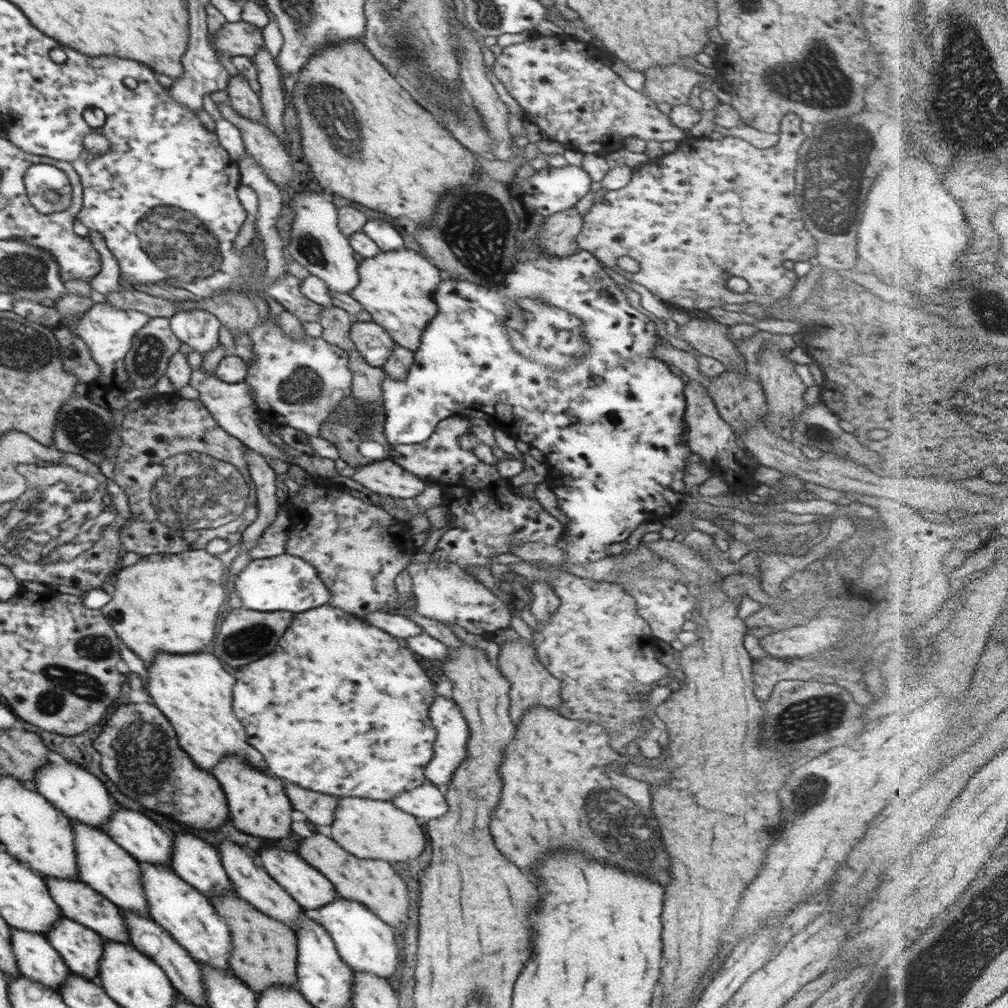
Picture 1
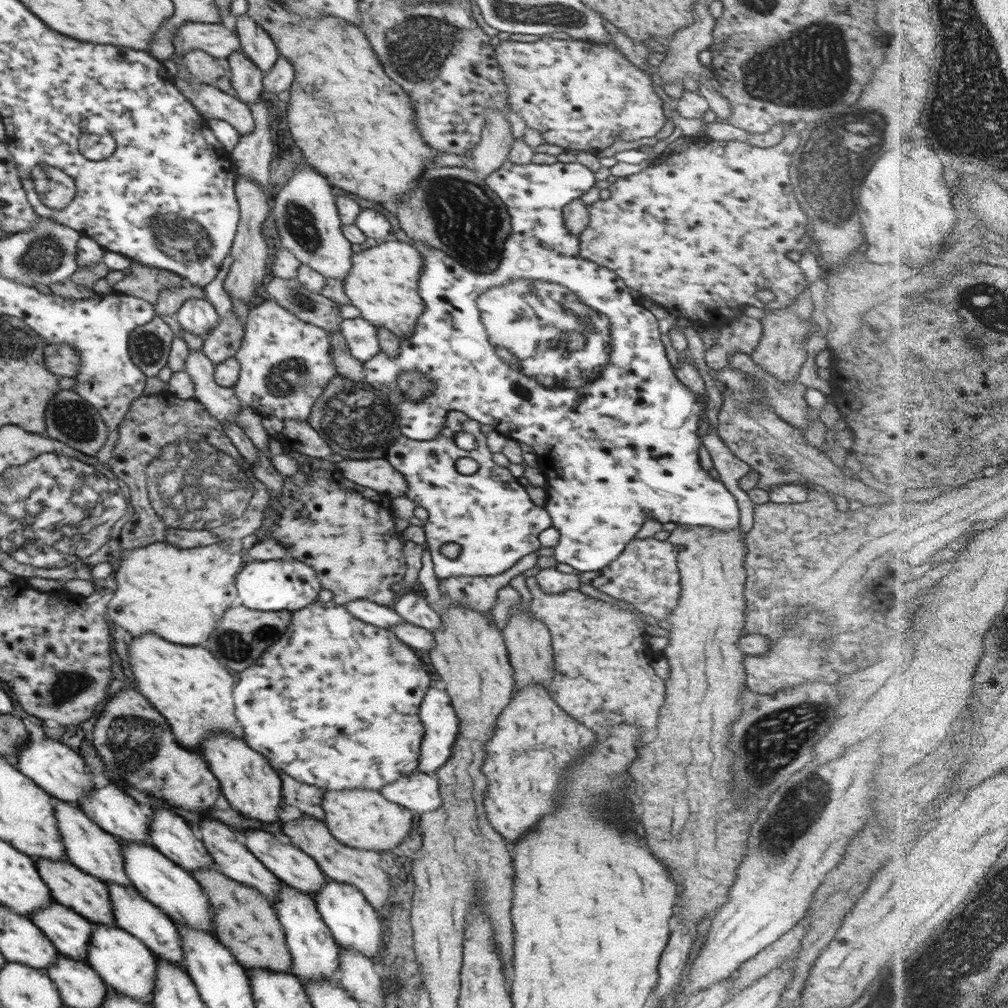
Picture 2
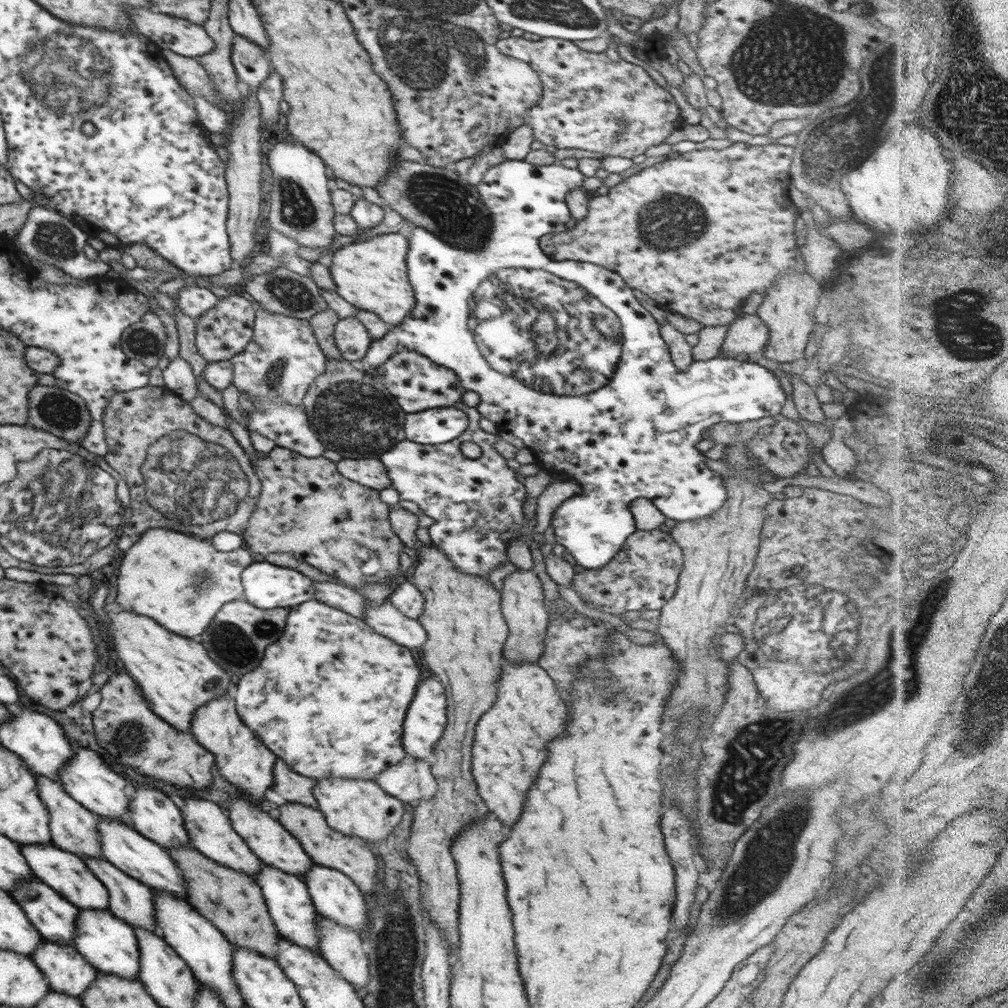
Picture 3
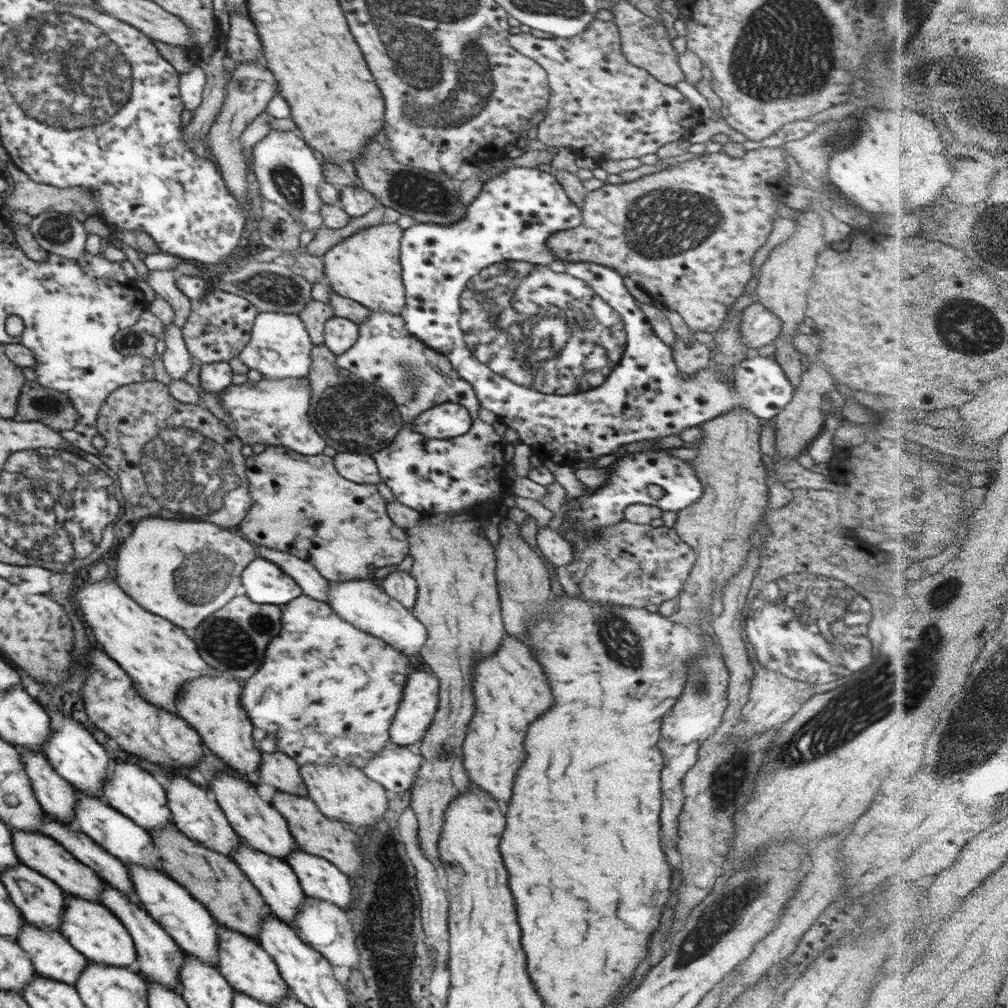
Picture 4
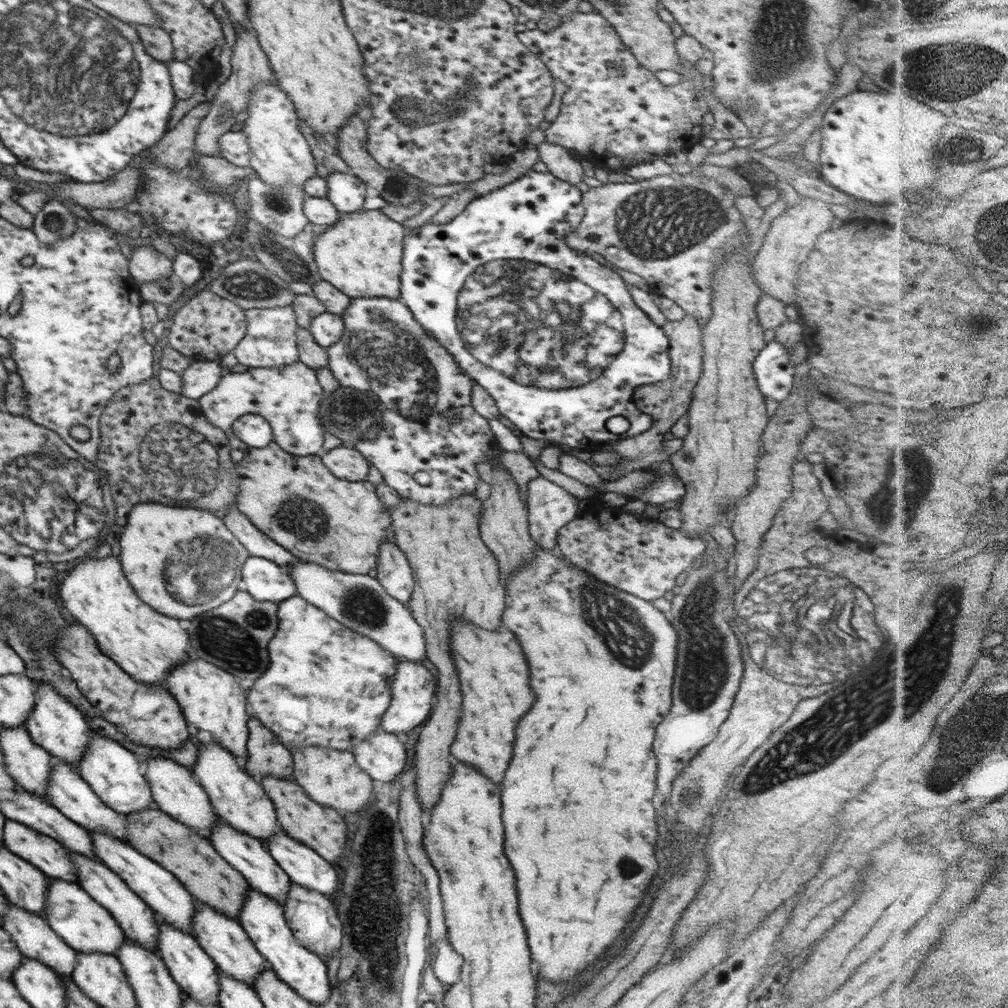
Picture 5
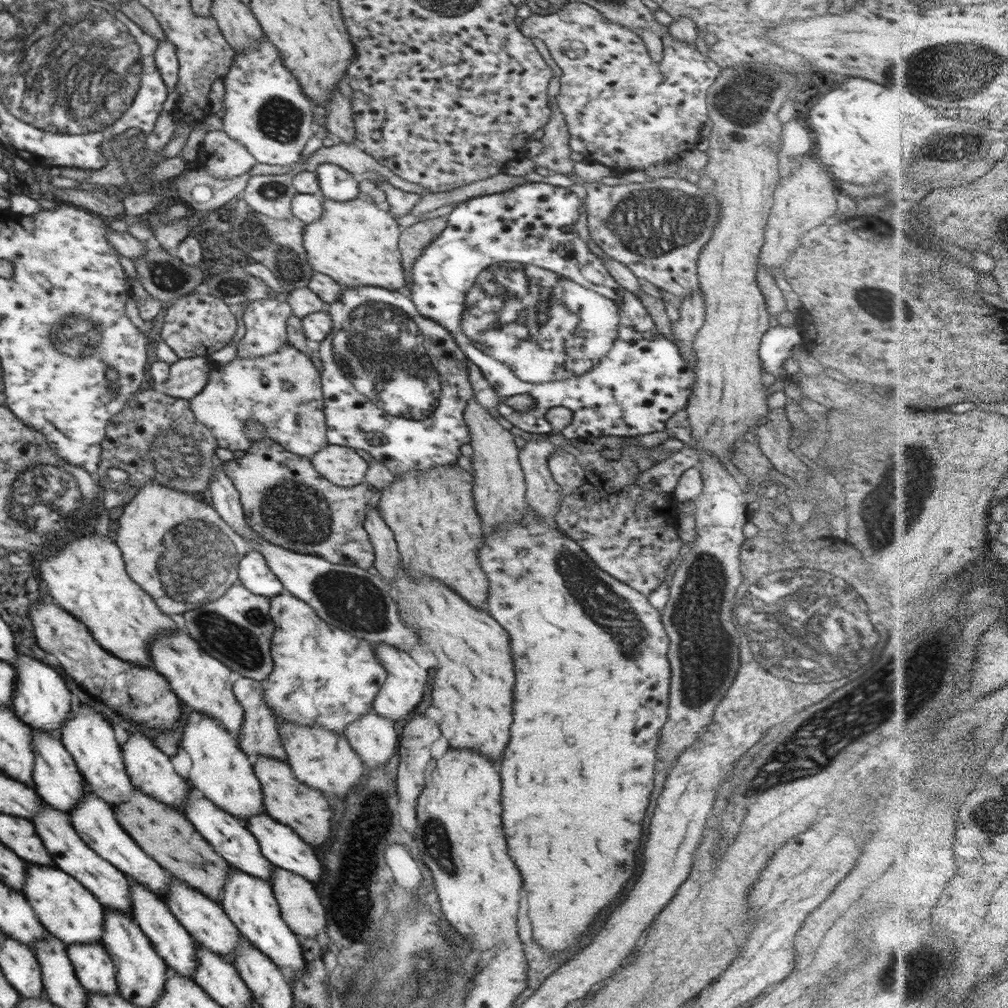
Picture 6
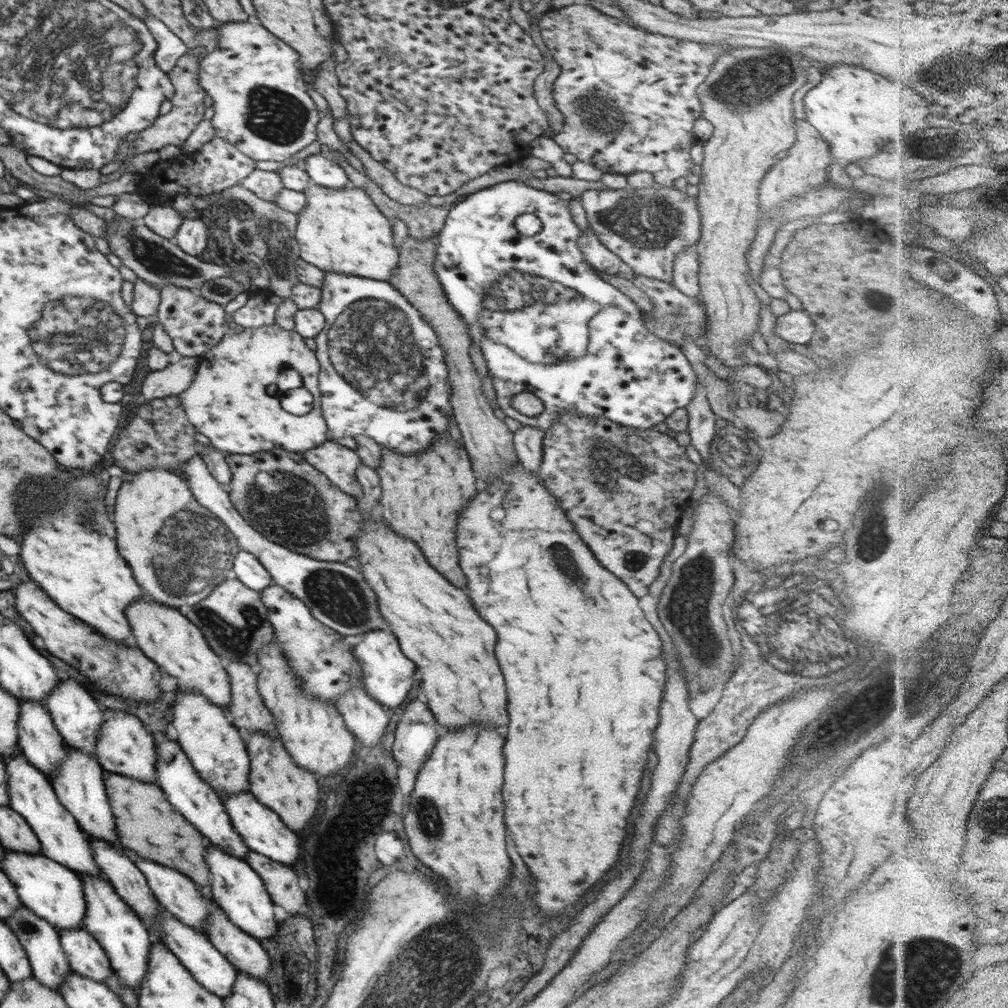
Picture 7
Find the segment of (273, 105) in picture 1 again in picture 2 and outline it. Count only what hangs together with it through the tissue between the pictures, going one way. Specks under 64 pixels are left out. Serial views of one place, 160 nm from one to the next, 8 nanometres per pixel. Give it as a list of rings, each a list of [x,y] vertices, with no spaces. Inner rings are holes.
[[[246,13],[236,17],[236,35],[240,38],[243,54],[252,60],[264,75],[268,74],[280,57],[269,34]]]

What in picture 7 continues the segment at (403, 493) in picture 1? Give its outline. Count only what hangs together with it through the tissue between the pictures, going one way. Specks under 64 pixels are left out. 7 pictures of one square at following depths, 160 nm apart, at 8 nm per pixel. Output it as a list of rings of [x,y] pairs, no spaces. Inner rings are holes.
[[[326,440],[319,447],[302,454],[305,461],[326,475],[332,484],[349,496],[362,499],[362,490],[356,476],[361,462],[358,453],[333,440]]]

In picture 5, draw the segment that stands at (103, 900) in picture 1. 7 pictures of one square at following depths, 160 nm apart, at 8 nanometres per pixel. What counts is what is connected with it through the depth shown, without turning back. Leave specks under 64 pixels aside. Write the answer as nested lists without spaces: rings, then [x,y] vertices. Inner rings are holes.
[[[6,819],[4,824],[4,846],[16,856],[22,856],[26,862],[52,878],[77,883],[77,872],[73,860],[66,849],[51,836],[40,834],[24,826],[21,822]]]

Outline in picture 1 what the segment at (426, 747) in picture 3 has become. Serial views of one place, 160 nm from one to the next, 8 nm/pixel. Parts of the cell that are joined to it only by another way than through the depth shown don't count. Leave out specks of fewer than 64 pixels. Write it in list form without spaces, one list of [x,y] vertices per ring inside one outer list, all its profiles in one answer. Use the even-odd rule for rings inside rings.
[[[435,696],[434,702],[430,704],[429,719],[436,729],[436,740],[433,746],[434,756],[425,766],[425,778],[436,786],[444,789],[450,782],[452,775],[456,772],[456,768],[466,758],[466,745],[469,739],[469,728],[465,718],[460,714],[458,705],[450,698],[443,696]],[[446,784],[446,786],[444,786]]]

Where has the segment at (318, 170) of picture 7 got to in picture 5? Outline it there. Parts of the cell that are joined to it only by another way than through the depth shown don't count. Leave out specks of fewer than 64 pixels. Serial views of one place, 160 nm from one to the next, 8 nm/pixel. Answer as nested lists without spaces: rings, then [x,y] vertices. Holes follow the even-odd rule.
[[[342,172],[330,173],[326,178],[327,199],[340,213],[362,210],[366,194],[366,184],[357,176]]]

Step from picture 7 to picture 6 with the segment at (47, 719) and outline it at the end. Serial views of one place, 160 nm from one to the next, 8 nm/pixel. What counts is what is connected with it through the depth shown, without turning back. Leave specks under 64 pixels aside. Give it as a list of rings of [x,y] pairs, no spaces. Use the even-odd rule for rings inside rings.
[[[32,729],[31,747],[34,753],[35,791],[41,796],[44,803],[68,814],[81,799],[83,790],[86,788],[72,755],[65,749],[58,736],[52,736],[48,731],[42,729]]]

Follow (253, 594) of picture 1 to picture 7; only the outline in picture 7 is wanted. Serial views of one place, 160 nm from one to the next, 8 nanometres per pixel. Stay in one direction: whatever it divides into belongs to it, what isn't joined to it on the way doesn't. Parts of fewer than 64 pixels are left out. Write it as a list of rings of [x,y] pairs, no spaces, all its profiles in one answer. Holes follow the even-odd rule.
[[[240,550],[233,564],[236,579],[243,582],[248,588],[260,592],[272,584],[273,578],[254,554]]]

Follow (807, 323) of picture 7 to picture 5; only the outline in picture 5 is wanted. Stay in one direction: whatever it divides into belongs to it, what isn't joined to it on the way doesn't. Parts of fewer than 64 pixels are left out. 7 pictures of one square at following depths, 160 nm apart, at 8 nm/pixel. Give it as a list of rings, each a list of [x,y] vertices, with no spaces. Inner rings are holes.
[[[776,339],[765,343],[753,362],[753,371],[765,400],[783,401],[792,390],[794,365],[787,348]]]

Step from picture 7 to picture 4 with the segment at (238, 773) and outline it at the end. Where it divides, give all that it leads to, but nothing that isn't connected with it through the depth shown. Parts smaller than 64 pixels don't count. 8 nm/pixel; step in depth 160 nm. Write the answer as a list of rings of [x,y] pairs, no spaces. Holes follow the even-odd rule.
[[[228,772],[216,773],[209,782],[209,786],[212,788],[217,803],[224,811],[230,826],[254,850],[286,860],[294,849],[298,849],[297,842],[291,835],[286,819],[271,803],[262,800],[256,793],[255,786],[246,782],[246,779],[234,777]]]

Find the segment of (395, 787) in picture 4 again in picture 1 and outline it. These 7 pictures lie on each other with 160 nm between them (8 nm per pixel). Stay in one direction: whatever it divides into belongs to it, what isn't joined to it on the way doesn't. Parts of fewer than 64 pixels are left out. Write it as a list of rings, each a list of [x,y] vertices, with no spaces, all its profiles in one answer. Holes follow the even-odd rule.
[[[430,781],[402,792],[402,796],[396,796],[394,806],[412,814],[421,822],[441,817],[448,812],[447,800],[443,789],[436,788]]]

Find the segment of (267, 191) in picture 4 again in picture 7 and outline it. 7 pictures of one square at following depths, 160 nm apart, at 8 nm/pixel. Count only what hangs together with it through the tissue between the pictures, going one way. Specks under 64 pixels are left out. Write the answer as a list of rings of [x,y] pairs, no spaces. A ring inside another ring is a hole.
[[[257,21],[218,23],[217,28],[218,48],[210,54],[204,54],[198,70],[202,89],[212,98],[214,116],[209,121],[214,127],[215,136],[228,141],[252,160],[287,162],[294,154],[316,141],[316,124],[321,119],[314,100],[306,91],[308,85],[302,76],[304,72],[298,68],[298,52]]]

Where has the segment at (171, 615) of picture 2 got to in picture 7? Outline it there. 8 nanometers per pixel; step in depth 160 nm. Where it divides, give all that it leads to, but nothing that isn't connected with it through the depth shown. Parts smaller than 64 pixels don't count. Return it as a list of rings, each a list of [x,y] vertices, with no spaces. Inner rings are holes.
[[[163,468],[138,471],[134,478],[124,481],[116,498],[114,526],[118,553],[132,569],[135,581],[146,597],[179,610],[194,606],[224,579],[236,579],[233,564],[240,546],[233,532],[214,514],[206,511],[192,495],[187,481],[176,472]]]

